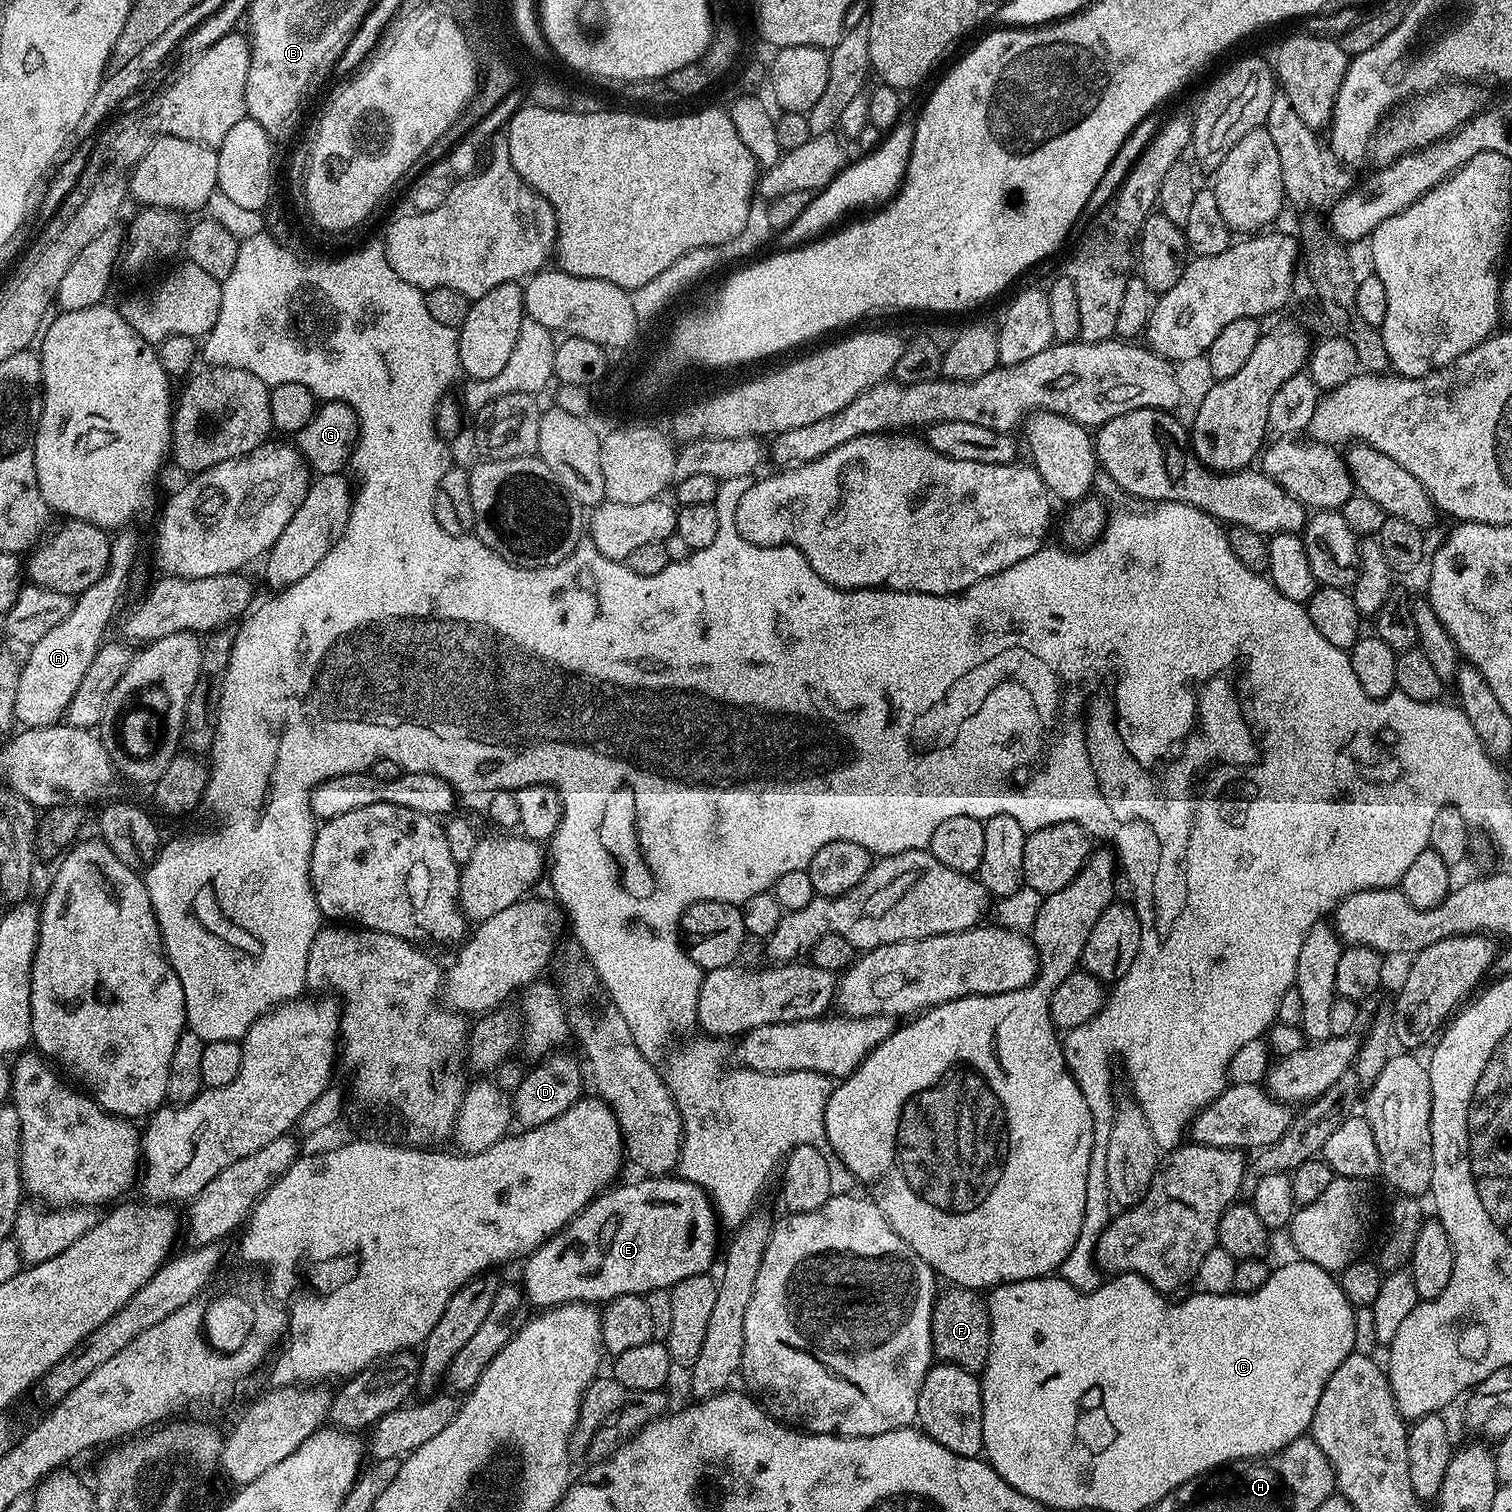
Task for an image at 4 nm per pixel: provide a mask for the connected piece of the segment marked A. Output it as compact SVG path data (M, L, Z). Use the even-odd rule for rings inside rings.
M126 526L113 536L110 562L106 574L94 582L80 596L75 597L70 614L60 624L29 647L28 658L21 665L18 691L15 694L15 719L27 727L51 726L59 723L67 713L70 700L94 660L94 654L105 641L106 628L122 598L130 572L138 556L138 536L134 528Z

